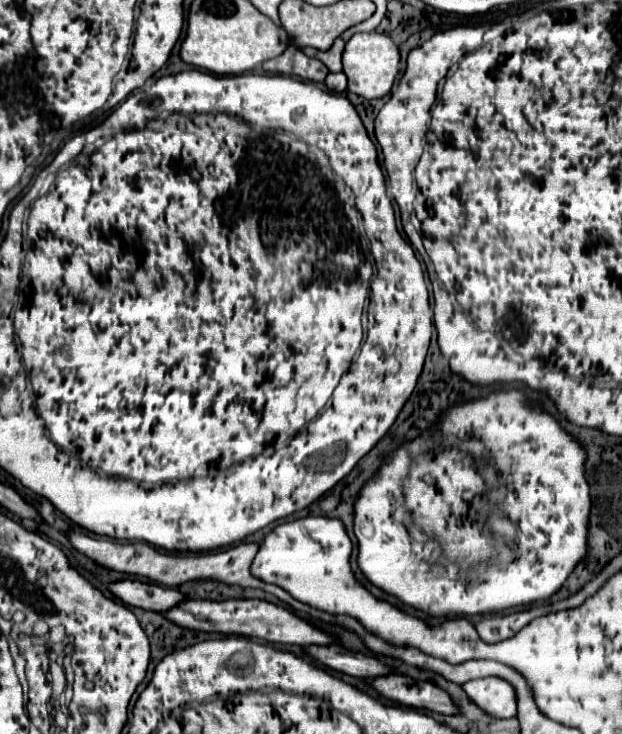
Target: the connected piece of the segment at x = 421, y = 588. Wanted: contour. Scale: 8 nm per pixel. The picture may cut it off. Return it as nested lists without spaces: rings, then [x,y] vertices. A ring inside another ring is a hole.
[[[510,390],[510,392],[492,392],[486,398],[474,400],[474,402],[466,402],[466,404],[458,404],[454,408],[450,408],[444,416],[444,420],[440,422],[440,426],[436,426],[436,432],[432,428],[428,432],[422,432],[422,436],[406,446],[402,446],[398,452],[394,452],[394,456],[384,464],[384,468],[362,488],[356,506],[354,506],[354,534],[358,538],[358,546],[360,546],[360,554],[358,554],[358,566],[362,570],[362,574],[378,588],[386,590],[388,594],[400,598],[402,602],[420,608],[426,614],[432,616],[448,616],[448,614],[456,614],[456,616],[470,616],[470,614],[486,614],[486,612],[500,612],[504,608],[512,608],[512,606],[524,606],[524,604],[532,604],[538,600],[546,600],[548,596],[552,596],[554,592],[560,590],[560,586],[564,584],[566,576],[574,570],[574,566],[584,558],[586,554],[586,536],[588,536],[588,514],[590,514],[590,488],[588,482],[584,478],[584,448],[568,434],[560,428],[560,424],[546,412],[542,412],[540,408],[528,408],[526,406],[526,396],[524,392],[518,390]],[[466,438],[476,438],[482,440],[486,452],[480,457],[480,472],[476,472],[476,458],[474,454],[468,454],[464,448]],[[476,510],[482,514],[480,520],[480,528],[476,526],[476,522],[470,518],[470,512]],[[404,520],[414,520],[414,524],[420,528],[420,532],[414,534],[414,538],[410,536],[408,528],[404,526]],[[490,522],[493,530],[497,531],[504,537],[506,544],[494,544],[492,540],[492,532],[489,532]],[[498,548],[510,548],[512,556],[508,566],[500,566],[496,562],[496,558],[488,560],[490,556],[496,556]]]

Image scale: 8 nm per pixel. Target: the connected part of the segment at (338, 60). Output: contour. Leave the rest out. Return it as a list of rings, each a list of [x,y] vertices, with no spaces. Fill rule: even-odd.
[[[338,38],[330,50],[326,50],[326,52],[316,50],[314,58],[324,62],[330,72],[342,72],[342,52],[344,52],[344,46],[346,46],[346,42],[342,38]]]

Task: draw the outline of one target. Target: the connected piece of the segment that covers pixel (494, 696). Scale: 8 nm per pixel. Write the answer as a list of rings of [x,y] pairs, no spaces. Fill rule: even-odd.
[[[498,676],[478,678],[464,684],[466,694],[482,710],[494,718],[512,718],[516,716],[516,690],[508,680],[498,680]]]

